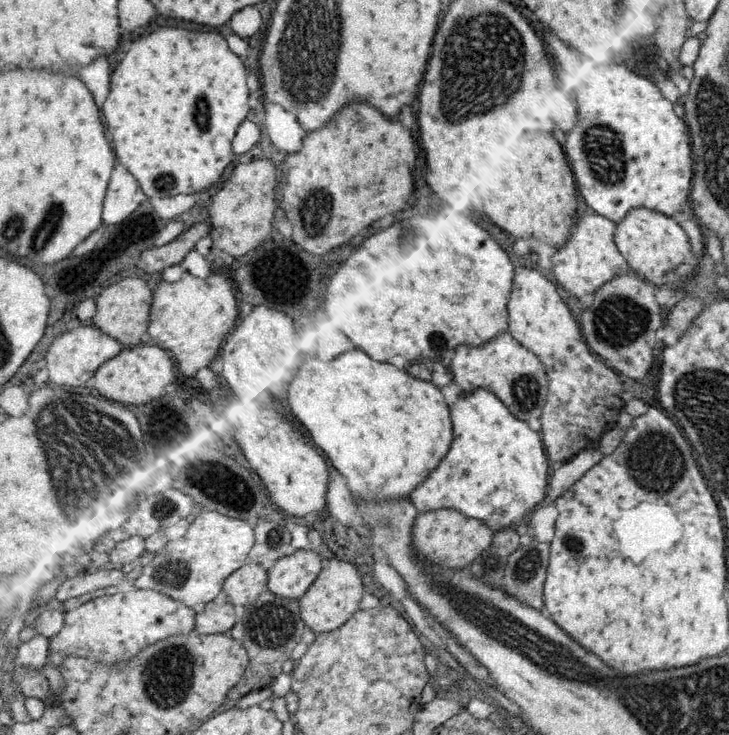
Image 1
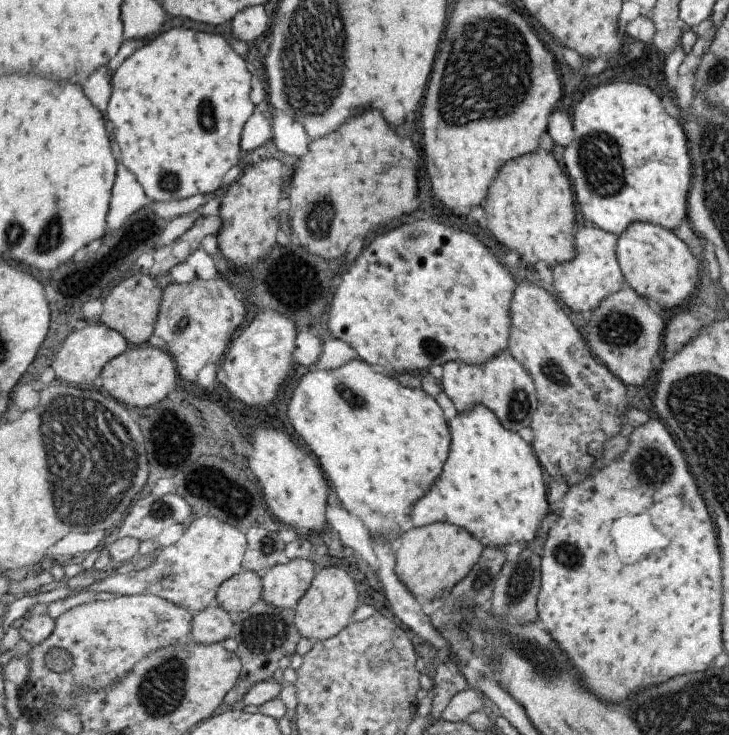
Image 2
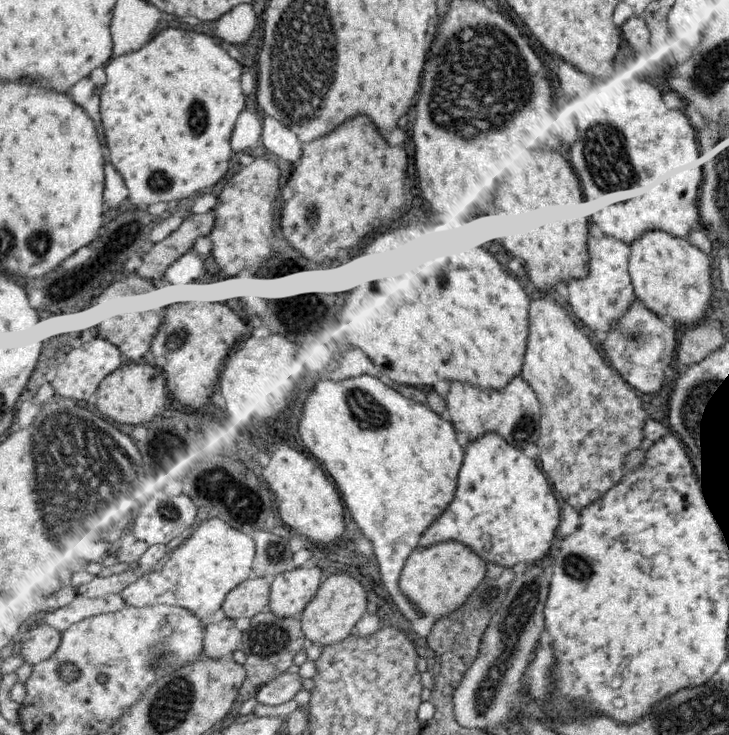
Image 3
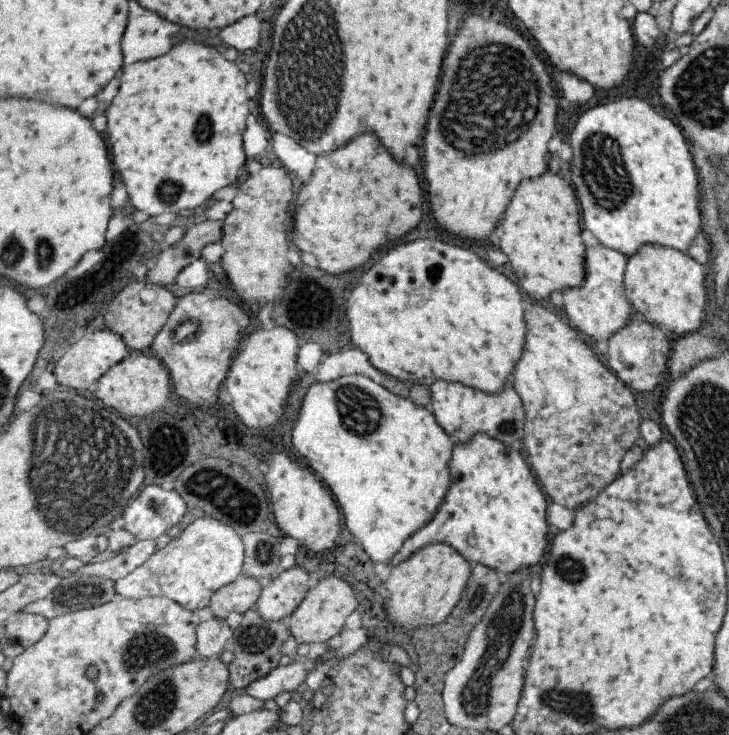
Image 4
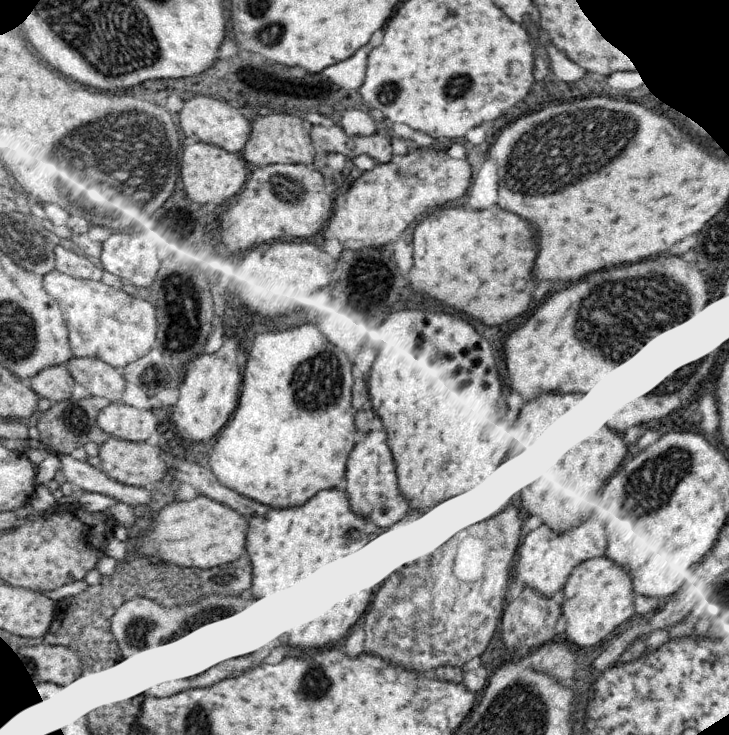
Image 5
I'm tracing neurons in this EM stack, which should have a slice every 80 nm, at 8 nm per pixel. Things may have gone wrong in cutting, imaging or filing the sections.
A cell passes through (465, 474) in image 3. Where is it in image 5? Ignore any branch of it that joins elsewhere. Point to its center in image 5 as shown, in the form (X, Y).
(302, 556)

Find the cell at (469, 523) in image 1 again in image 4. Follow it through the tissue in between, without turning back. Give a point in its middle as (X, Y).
(423, 593)

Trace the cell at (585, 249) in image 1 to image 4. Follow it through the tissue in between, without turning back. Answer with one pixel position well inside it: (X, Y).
(600, 309)

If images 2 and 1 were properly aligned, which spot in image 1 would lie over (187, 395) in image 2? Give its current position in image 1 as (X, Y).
(183, 399)

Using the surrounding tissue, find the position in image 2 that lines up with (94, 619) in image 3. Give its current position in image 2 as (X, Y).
(83, 608)

